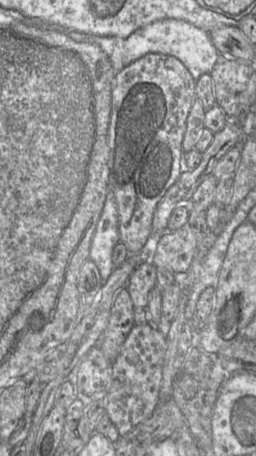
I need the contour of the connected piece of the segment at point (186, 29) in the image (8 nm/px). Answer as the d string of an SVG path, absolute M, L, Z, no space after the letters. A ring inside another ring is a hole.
M178 18L155 21L136 30L130 36L121 38L107 36L94 38L94 42L107 54L116 74L134 61L148 54L163 54L177 58L189 71L195 81L203 74L210 74L219 57L209 36L209 31Z

